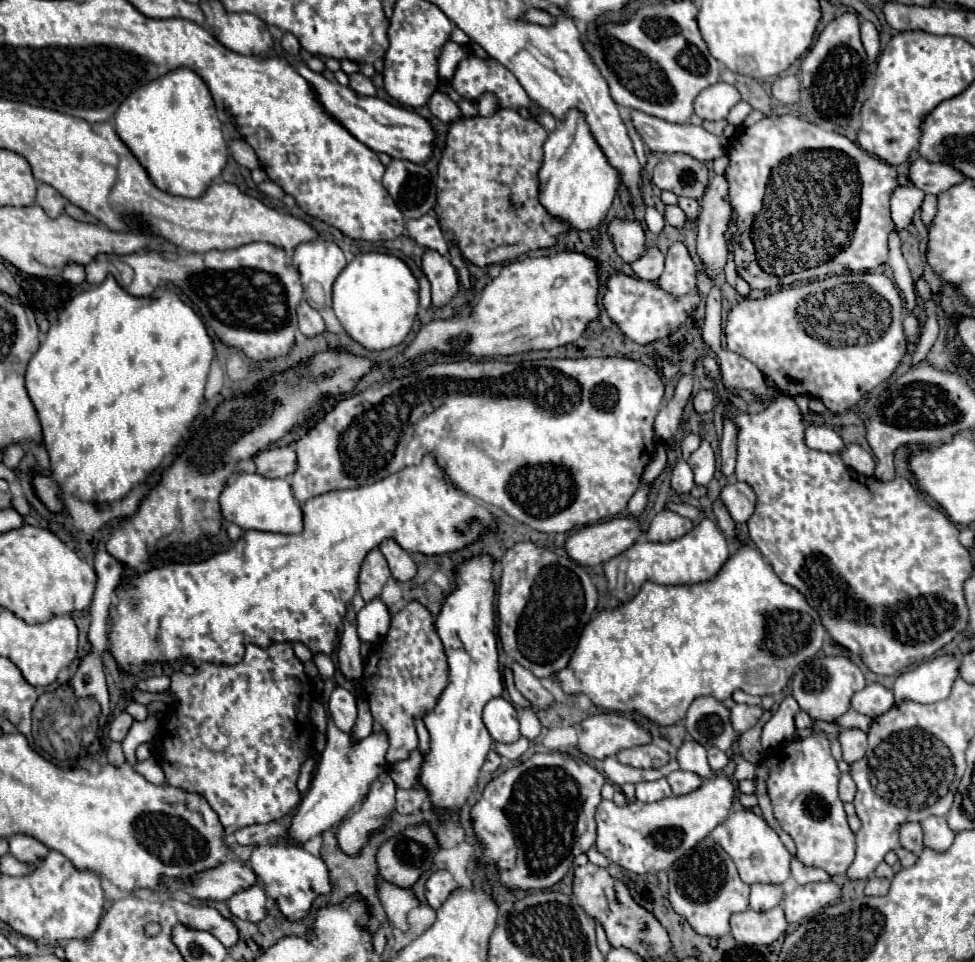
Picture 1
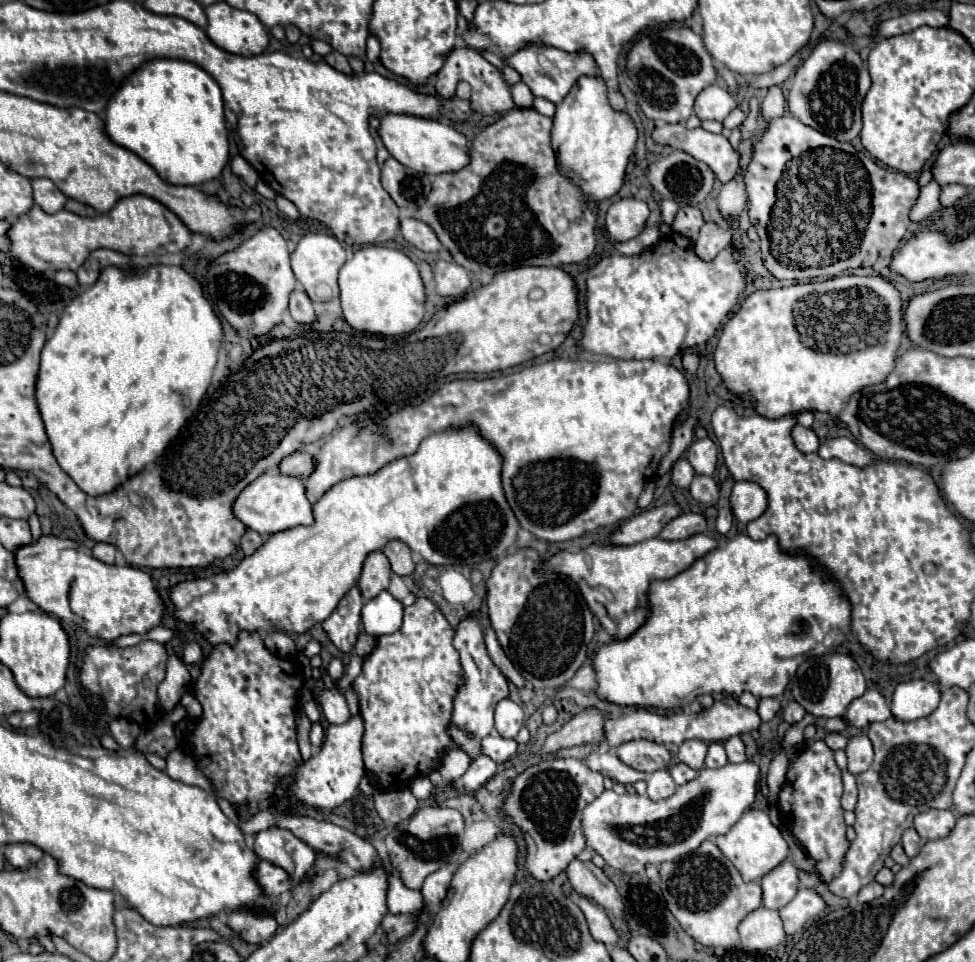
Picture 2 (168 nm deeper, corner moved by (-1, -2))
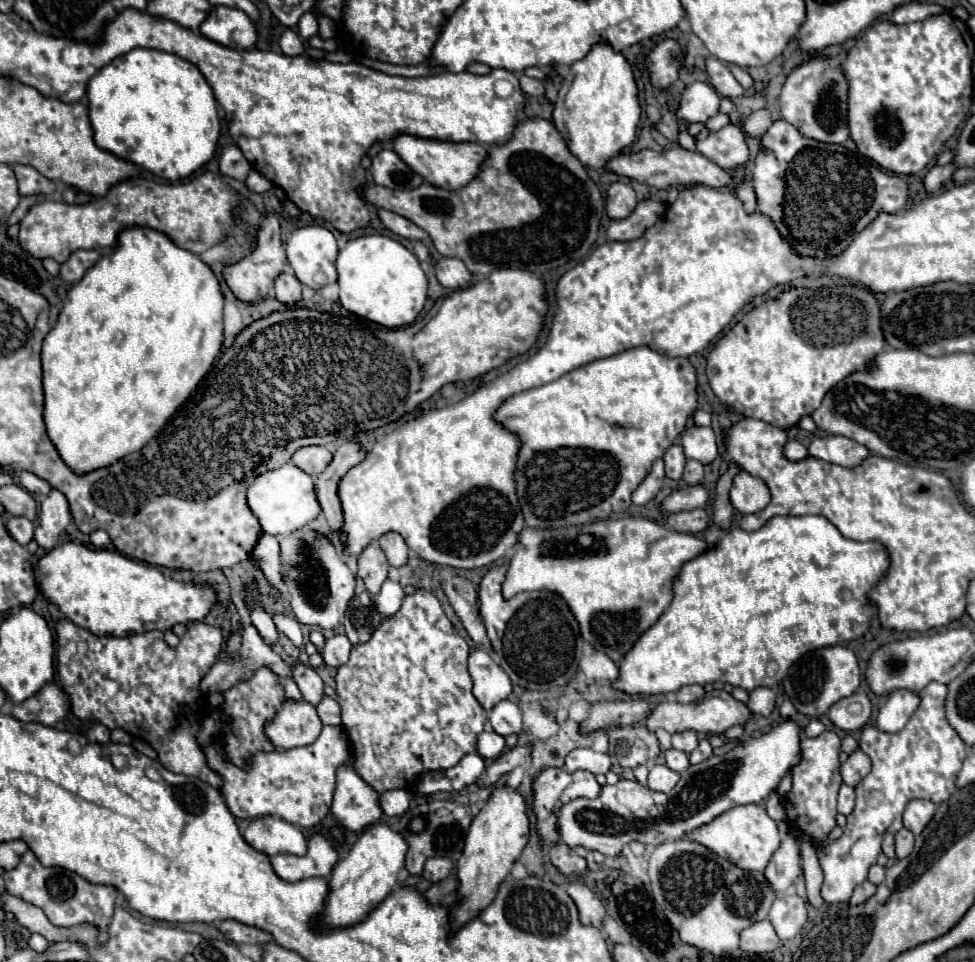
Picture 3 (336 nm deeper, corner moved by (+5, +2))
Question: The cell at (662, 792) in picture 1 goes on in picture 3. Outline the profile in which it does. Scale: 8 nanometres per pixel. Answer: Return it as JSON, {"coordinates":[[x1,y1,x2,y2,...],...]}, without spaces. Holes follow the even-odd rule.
{"coordinates":[[652,765,648,773,648,787,652,791,662,791,668,793,676,783,678,783,678,773,672,769,666,769,666,765]]}

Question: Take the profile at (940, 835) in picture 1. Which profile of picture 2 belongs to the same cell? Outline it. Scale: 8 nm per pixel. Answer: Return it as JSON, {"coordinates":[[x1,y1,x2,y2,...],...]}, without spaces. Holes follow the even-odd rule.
{"coordinates":[[930,809,924,813,918,813,914,817,914,827,920,833,922,841,930,839,940,839,946,837,956,823,956,817,952,811,940,811,940,809]]}

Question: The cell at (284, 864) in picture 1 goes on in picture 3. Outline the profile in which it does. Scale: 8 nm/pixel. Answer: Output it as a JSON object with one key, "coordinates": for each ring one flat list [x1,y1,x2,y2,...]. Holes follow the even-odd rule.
{"coordinates":[[258,817,252,819,244,831,244,839,266,855,306,855,306,839,302,831,280,817]]}

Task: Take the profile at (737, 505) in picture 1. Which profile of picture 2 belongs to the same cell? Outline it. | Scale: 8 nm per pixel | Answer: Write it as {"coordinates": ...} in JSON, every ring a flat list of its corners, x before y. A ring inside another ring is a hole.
{"coordinates":[[738,481,732,487,730,505,732,505,732,511,738,517,738,521,750,523,766,511,768,497,760,485,750,483,750,481]]}

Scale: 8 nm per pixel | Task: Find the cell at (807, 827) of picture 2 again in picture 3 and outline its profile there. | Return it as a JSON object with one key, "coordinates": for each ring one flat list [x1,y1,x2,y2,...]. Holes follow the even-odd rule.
{"coordinates":[[824,731,822,735,814,739,802,737,800,763,794,765,792,769,792,789,786,795,786,803,784,803,788,823,796,831,816,841,826,841,828,833,836,827,836,815,838,815,836,797,838,797,840,783,842,783,838,751,840,751,840,737,834,731]]}

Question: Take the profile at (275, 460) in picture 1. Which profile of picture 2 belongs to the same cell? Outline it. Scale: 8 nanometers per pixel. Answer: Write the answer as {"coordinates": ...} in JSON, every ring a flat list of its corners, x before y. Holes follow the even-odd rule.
{"coordinates":[[296,451,292,455,288,455,282,463,280,463,280,471,286,475,294,475,302,481,306,481,314,469,314,457,306,451]]}

